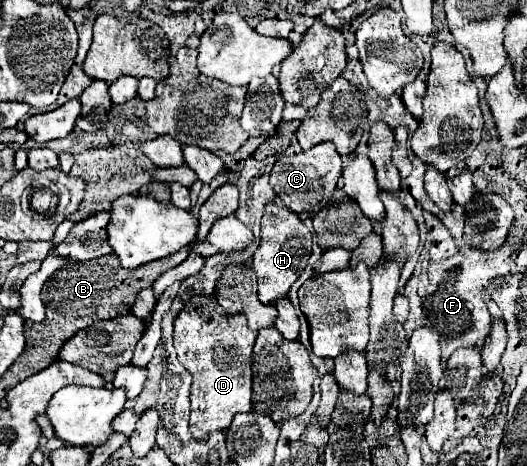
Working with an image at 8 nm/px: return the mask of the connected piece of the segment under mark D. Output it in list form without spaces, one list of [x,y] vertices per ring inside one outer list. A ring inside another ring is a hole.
[[[193,295],[175,317],[177,359],[193,375],[189,429],[195,439],[205,439],[217,429],[227,429],[235,413],[251,411],[251,351],[255,333],[247,327],[243,313],[229,315],[221,305],[205,295]]]

